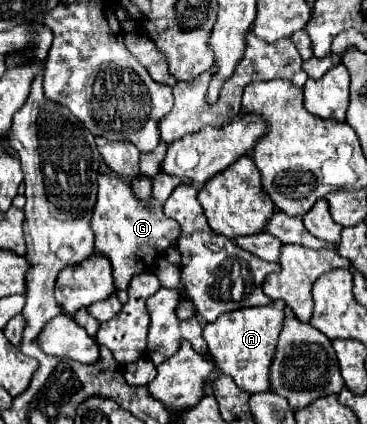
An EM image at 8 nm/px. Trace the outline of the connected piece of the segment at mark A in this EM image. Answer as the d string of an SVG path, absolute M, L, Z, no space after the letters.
M275 300L267 306L251 306L239 308L219 316L219 320L203 326L203 338L209 346L209 354L213 356L215 364L221 368L223 374L233 376L239 388L245 392L267 392L267 372L275 354L277 338L283 328L283 300Z

